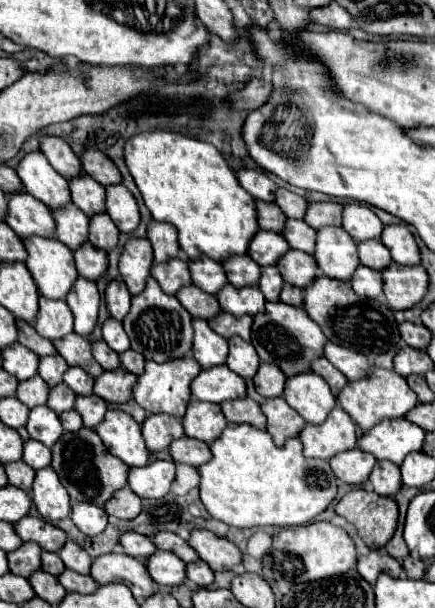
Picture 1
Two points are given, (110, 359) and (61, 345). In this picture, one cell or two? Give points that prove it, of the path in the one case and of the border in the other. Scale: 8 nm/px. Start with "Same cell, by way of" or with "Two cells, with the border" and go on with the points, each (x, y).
Two cells, with the border (91, 343), (92, 354), (94, 355), (94, 358), (98, 361), (98, 364), (100, 364), (100, 366), (105, 371)

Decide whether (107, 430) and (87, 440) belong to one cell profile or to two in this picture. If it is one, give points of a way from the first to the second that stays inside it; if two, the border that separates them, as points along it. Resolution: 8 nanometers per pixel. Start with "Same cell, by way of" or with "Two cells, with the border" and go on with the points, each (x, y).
Two cells, with the border (94, 429), (94, 432), (102, 439), (108, 452), (123, 460), (129, 467)

